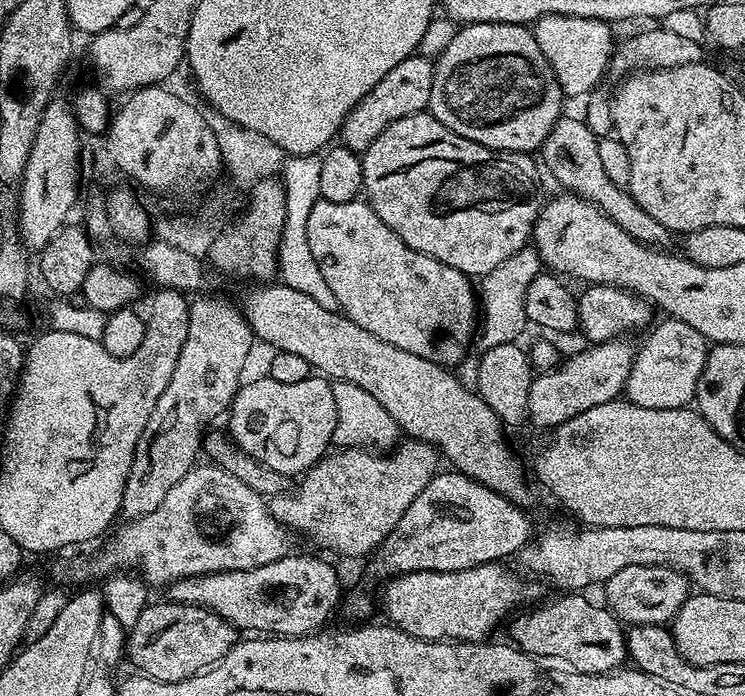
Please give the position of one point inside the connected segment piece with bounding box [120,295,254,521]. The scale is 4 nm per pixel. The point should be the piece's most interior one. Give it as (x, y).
(206, 378)

